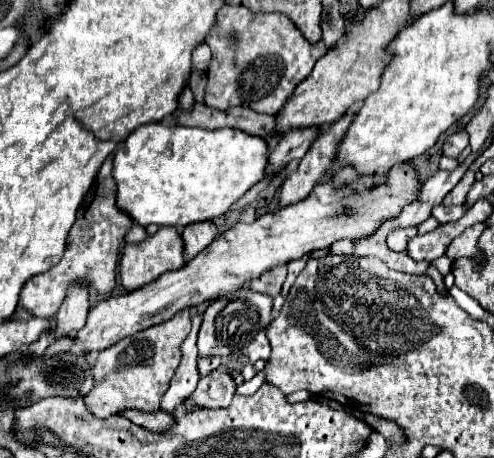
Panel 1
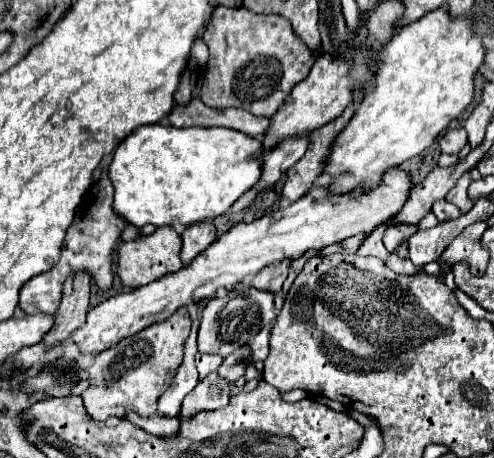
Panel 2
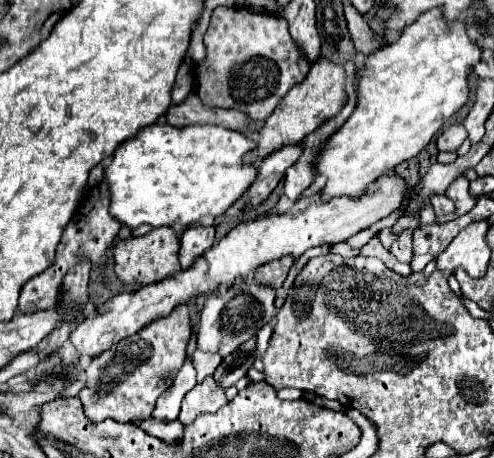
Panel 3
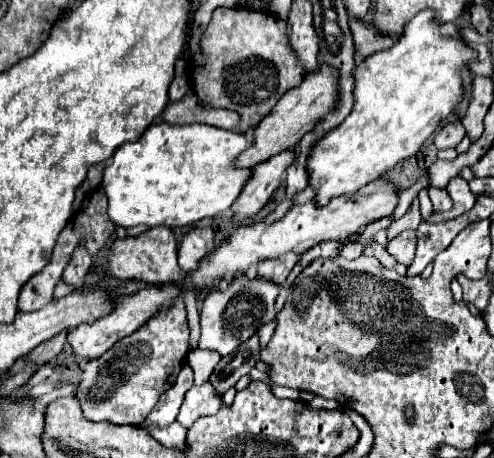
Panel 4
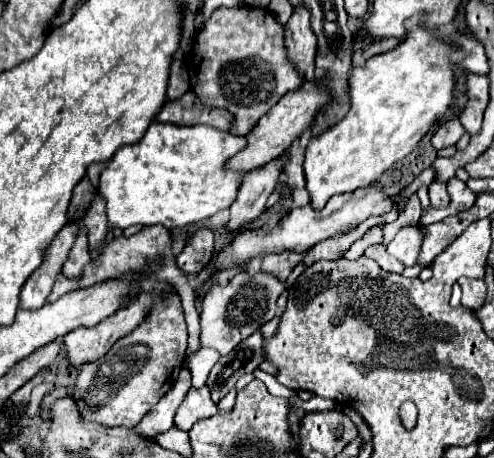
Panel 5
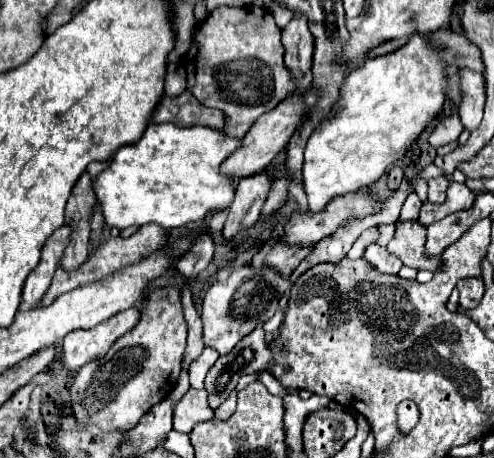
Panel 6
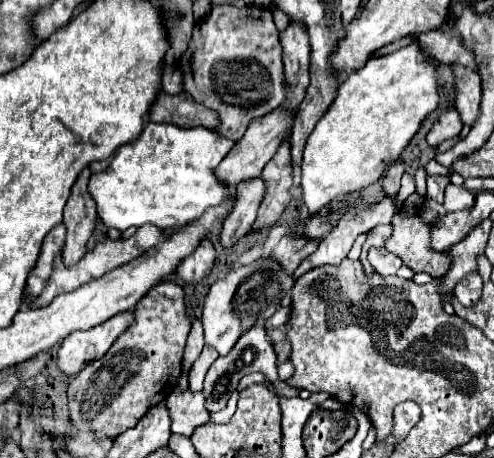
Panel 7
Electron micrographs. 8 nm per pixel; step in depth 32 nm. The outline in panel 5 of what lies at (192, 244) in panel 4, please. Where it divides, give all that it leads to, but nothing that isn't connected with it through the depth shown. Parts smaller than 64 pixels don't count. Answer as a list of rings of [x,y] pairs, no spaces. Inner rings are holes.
[[[210,228],[198,230],[186,238],[182,252],[176,262],[184,274],[198,274],[210,260],[214,252],[214,234]]]

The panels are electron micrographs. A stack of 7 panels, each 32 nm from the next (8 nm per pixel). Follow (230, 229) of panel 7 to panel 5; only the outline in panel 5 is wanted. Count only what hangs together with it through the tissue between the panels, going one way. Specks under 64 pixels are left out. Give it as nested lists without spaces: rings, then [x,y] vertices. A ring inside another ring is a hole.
[[[282,154],[268,164],[254,168],[244,176],[244,184],[240,186],[240,192],[236,196],[236,204],[230,208],[230,222],[228,228],[238,230],[246,222],[252,222],[260,216],[260,212],[266,208],[268,196],[274,192],[274,188],[280,184],[284,166],[288,164],[288,154]]]

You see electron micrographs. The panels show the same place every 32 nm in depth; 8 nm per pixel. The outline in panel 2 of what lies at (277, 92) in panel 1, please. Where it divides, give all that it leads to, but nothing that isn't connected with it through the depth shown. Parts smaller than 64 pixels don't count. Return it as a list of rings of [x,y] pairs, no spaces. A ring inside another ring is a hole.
[[[218,6],[204,34],[204,42],[210,48],[210,60],[204,68],[204,88],[202,102],[210,108],[248,108],[256,116],[272,116],[280,104],[284,104],[286,96],[292,88],[304,80],[314,66],[316,58],[322,56],[322,48],[310,50],[292,30],[292,24],[280,14],[254,14],[248,8],[228,8]]]

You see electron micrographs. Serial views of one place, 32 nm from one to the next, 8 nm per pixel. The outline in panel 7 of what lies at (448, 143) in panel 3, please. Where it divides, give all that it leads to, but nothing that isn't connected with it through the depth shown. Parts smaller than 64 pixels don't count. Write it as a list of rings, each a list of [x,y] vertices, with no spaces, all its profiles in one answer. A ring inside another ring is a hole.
[[[450,110],[448,114],[444,114],[444,116],[440,116],[436,122],[434,122],[434,126],[432,126],[432,130],[428,132],[428,144],[430,146],[440,146],[444,140],[450,140],[450,138],[456,138],[458,134],[460,134],[460,130],[462,130],[462,120],[460,120],[460,116],[458,116],[458,112],[456,110]]]

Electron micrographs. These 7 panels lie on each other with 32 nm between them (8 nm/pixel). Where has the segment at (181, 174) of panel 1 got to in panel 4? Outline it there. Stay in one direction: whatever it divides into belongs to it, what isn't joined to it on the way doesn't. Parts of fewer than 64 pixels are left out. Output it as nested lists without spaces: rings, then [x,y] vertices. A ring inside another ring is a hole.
[[[166,122],[150,124],[136,142],[122,144],[114,156],[112,164],[104,168],[102,188],[108,196],[108,216],[114,224],[132,228],[138,224],[146,226],[190,226],[202,218],[216,216],[228,210],[234,200],[244,190],[246,182],[252,178],[252,168],[238,168],[238,156],[250,148],[252,142],[240,134],[222,130],[206,124],[190,124],[190,126],[172,126]]]

